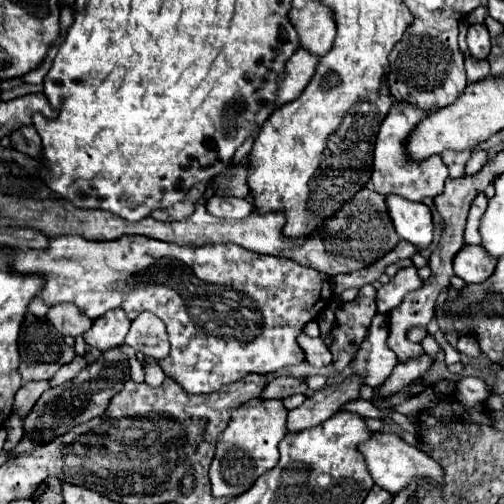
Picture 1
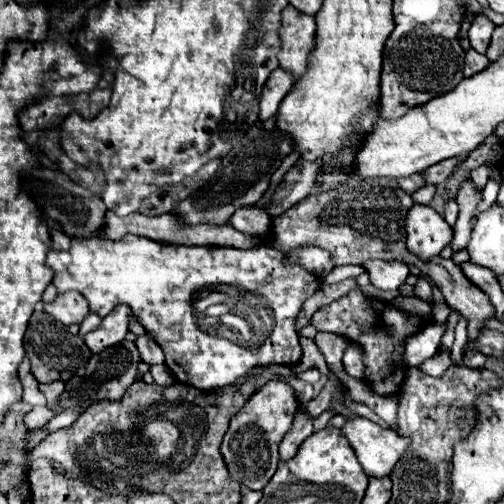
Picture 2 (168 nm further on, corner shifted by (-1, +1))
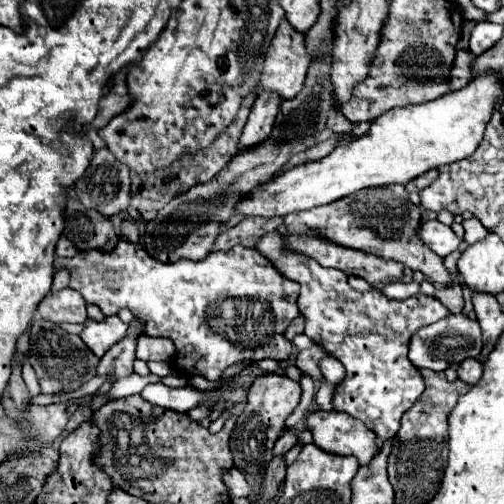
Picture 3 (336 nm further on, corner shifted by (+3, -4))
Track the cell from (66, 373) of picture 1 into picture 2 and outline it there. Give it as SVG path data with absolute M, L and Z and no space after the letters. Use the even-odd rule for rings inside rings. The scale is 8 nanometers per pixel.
M56 380L47 384L39 384L39 389L46 397L48 408L52 410L56 401L65 391L65 383L61 380Z

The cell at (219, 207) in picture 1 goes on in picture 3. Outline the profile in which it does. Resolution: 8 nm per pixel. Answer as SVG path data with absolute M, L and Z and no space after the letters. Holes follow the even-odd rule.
M278 231L266 233L256 243L256 251L272 261L280 275L302 285L298 309L306 317L304 333L346 367L346 377L332 399L334 409L360 419L376 433L378 445L394 437L402 415L424 391L418 369L406 357L408 343L418 329L444 319L448 309L436 297L422 293L404 301L392 301L376 289L360 293L348 285L344 271L322 267L316 259L292 251Z

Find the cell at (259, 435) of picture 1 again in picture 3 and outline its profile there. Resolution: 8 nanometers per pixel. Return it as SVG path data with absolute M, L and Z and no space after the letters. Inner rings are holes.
M268 373L258 375L248 391L248 403L242 415L236 421L236 427L230 435L230 453L234 457L234 467L246 477L262 477L268 461L272 459L272 449L276 439L284 429L284 421L292 415L300 401L300 383L288 379L286 375Z

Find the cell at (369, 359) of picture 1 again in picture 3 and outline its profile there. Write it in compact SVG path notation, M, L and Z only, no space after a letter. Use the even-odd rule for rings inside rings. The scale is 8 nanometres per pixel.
M328 355L328 357L324 357L324 359L320 361L320 369L322 369L324 379L330 381L330 383L336 383L336 385L346 377L344 365L342 365L338 359L334 359L332 355Z

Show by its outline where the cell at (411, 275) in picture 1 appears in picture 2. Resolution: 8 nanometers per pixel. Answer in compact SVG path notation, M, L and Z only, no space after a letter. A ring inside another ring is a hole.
M368 260L368 264L364 264L368 276L370 276L370 284L374 284L374 288L380 290L396 290L400 288L400 284L404 284L404 280L408 278L410 270L404 262L386 262L386 260Z

